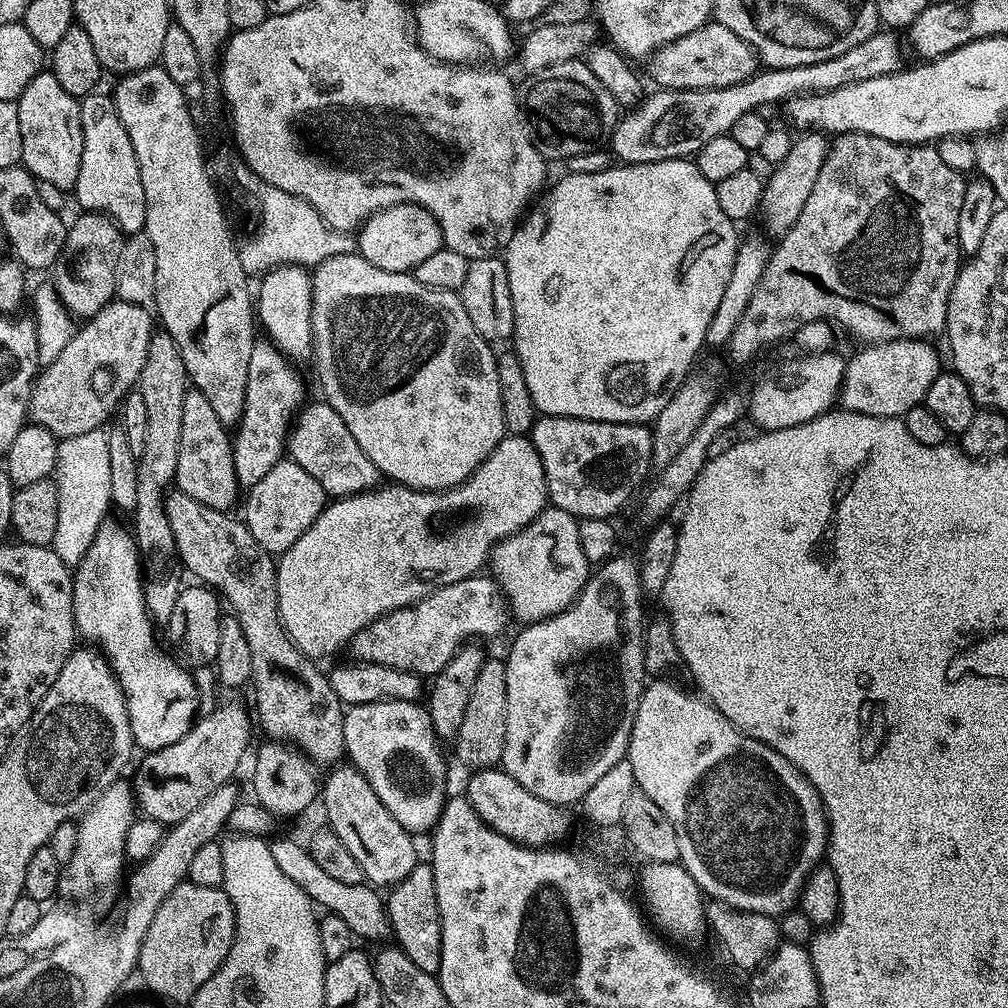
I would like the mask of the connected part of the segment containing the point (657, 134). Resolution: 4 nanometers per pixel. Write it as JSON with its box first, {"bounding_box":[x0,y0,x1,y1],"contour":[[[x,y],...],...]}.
{"bounding_box":[610,30,902,164],"contour":[[[877,30],[873,36],[866,38],[866,42],[850,46],[846,54],[806,66],[760,70],[755,76],[734,86],[702,90],[656,90],[653,96],[645,95],[642,102],[617,119],[610,137],[611,155],[621,164],[692,158],[698,150],[702,150],[702,146],[706,146],[706,142],[710,142],[710,138],[729,135],[734,122],[738,122],[742,114],[755,112],[761,105],[774,103],[780,106],[784,104],[783,100],[791,102],[798,96],[817,96],[819,92],[838,90],[854,82],[866,82],[870,78],[899,72],[902,63],[896,36],[897,33],[892,30]]]}

